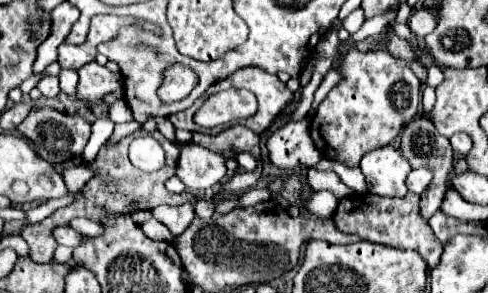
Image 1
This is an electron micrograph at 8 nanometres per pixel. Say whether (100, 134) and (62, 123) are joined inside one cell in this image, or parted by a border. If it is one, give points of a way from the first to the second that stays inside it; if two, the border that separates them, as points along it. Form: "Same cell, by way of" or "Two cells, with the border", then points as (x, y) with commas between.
Two cells, with the border (81, 155), (91, 136), (91, 125)

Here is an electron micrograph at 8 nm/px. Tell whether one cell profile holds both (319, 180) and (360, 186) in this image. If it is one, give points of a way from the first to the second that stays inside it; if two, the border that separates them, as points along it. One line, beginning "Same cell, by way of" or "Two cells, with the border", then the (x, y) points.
Two cells, with the border (313, 168), (321, 172), (335, 172), (352, 190), (354, 190), (355, 193)

